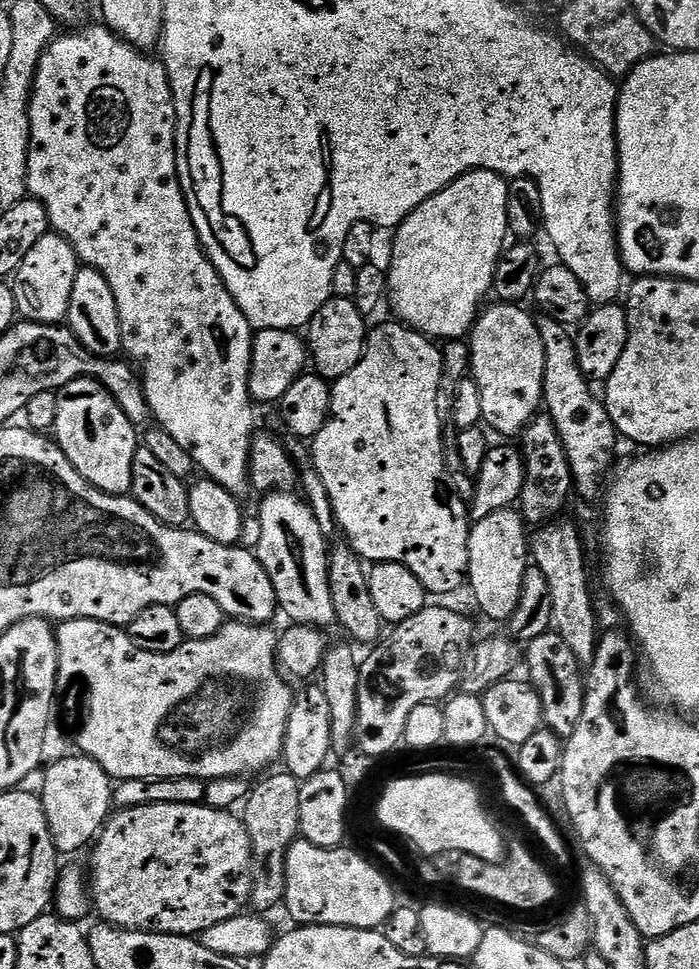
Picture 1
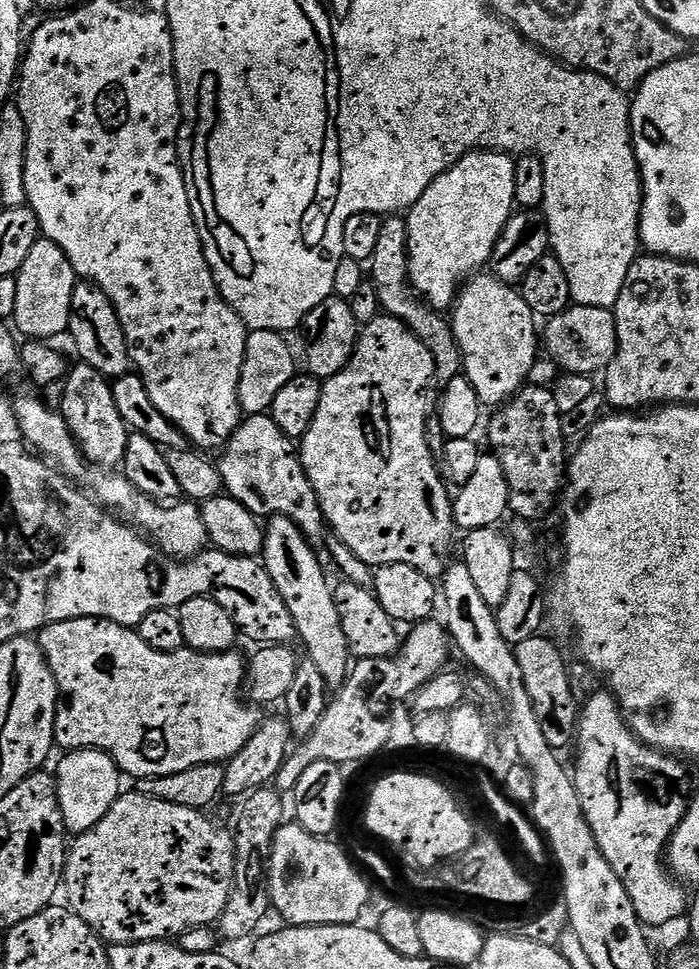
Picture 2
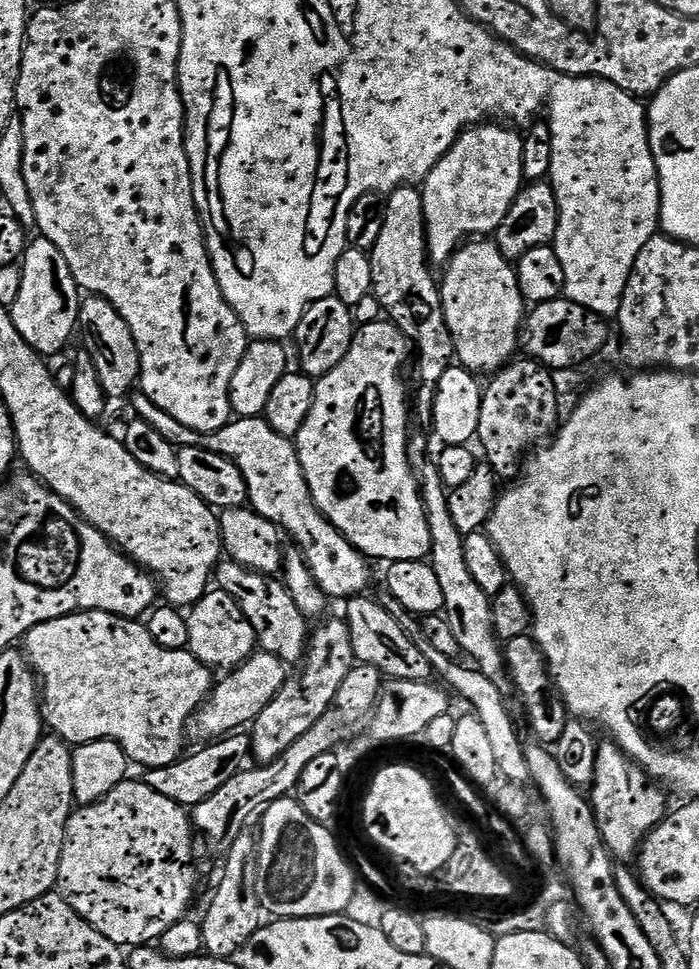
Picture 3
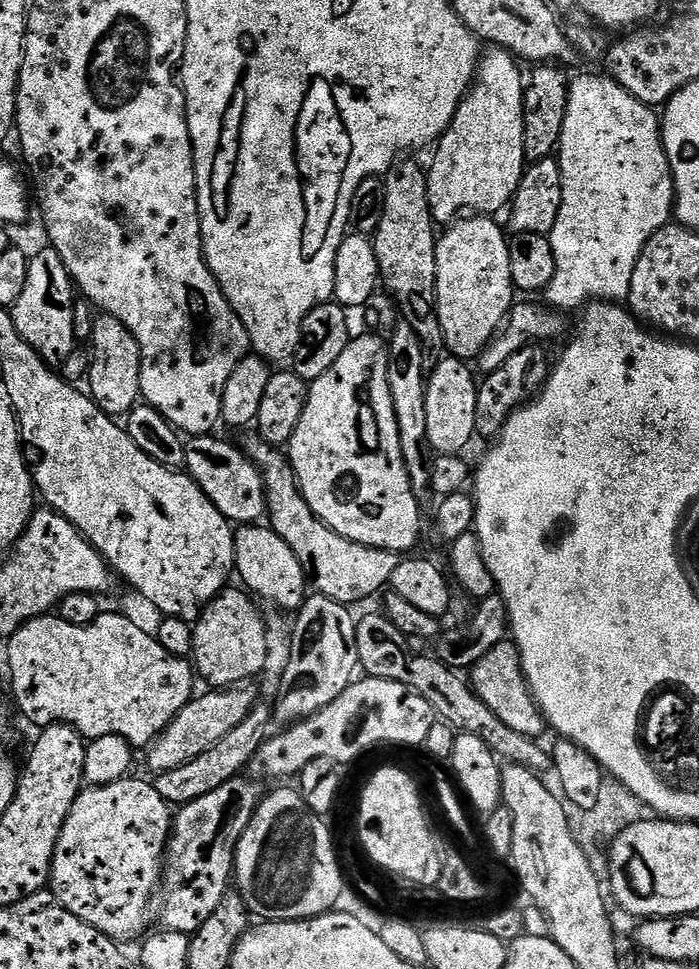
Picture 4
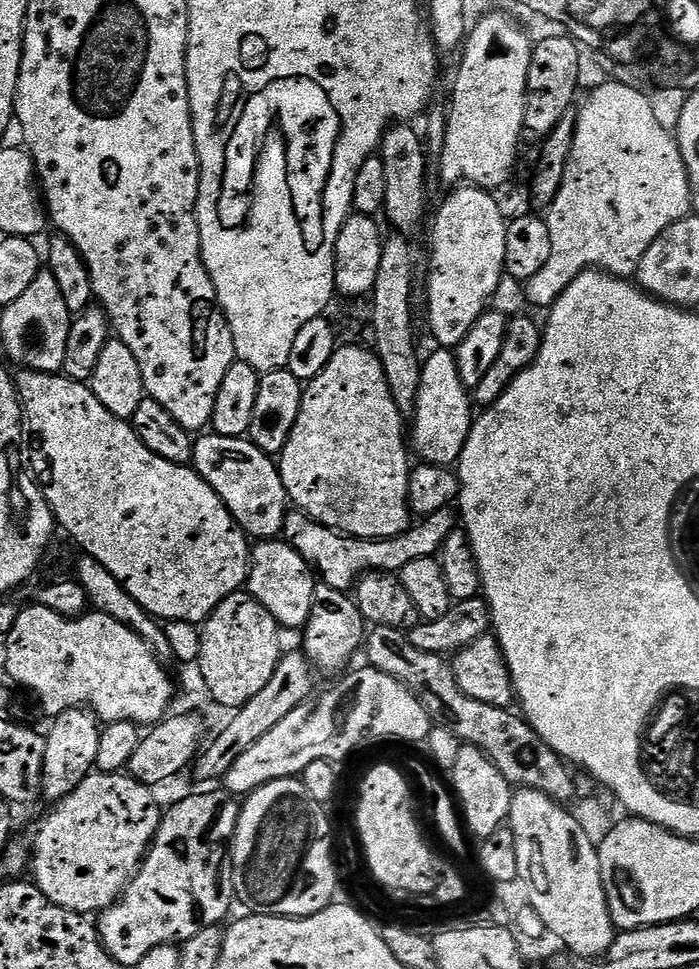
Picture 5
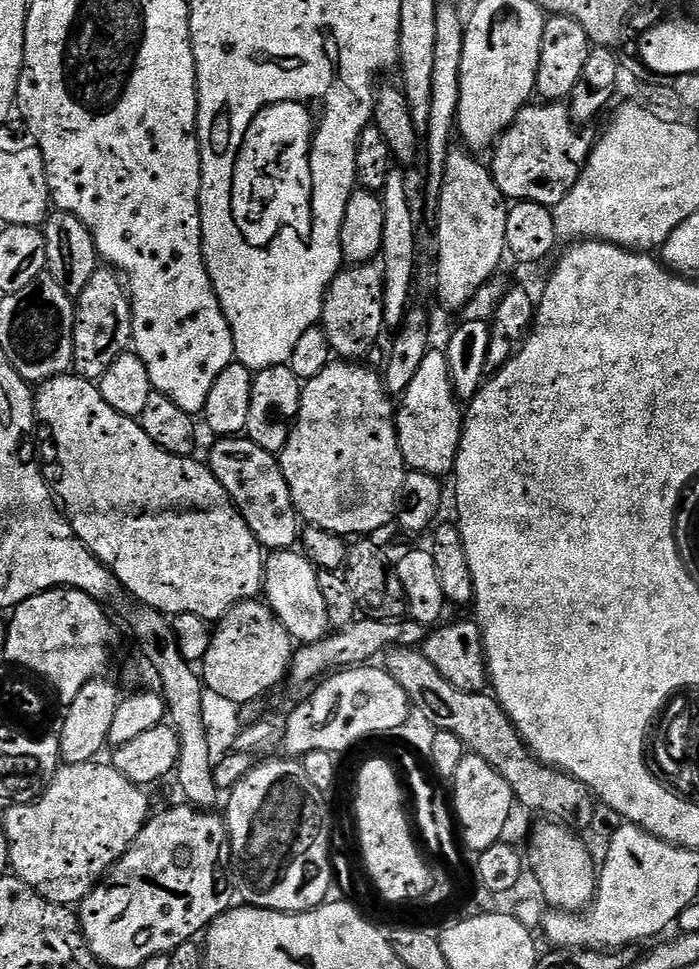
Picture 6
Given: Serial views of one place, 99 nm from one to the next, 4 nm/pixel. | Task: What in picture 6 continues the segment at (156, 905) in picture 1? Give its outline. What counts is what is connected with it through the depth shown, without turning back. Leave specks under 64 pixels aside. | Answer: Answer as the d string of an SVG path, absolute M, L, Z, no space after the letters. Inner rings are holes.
M100 763L60 766L38 802L9 807L9 812L2 820L10 846L11 871L19 880L29 884L39 896L55 904L76 906L85 900L104 879L108 869L122 859L150 819L148 800L144 797L145 789L127 780L111 763Z

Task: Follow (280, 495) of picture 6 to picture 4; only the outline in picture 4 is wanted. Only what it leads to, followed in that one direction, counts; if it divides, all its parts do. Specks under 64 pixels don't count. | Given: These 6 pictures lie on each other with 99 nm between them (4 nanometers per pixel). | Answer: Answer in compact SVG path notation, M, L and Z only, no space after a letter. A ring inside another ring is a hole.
M216 434L193 436L184 445L184 468L187 475L218 506L221 514L233 525L260 524L268 511L264 479L243 447L219 440Z

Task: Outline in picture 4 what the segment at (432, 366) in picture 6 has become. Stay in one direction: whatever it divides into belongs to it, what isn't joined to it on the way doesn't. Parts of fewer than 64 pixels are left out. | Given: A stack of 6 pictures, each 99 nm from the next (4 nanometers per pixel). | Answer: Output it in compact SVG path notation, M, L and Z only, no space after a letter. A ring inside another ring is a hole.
M445 355L445 360L436 364L436 369L426 376L426 434L430 434L433 453L454 456L463 453L464 447L478 432L476 426L477 377L472 377L469 365L455 356Z

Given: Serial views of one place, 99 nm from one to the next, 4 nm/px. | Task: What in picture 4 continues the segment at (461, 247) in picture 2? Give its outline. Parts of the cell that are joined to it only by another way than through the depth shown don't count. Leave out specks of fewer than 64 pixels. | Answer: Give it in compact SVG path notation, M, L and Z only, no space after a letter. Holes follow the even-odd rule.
M497 47L488 51L476 70L475 83L435 145L432 168L430 164L427 169L430 210L440 226L453 223L461 214L496 214L499 208L507 209L526 169L522 150L526 80L520 77L521 65L512 53Z

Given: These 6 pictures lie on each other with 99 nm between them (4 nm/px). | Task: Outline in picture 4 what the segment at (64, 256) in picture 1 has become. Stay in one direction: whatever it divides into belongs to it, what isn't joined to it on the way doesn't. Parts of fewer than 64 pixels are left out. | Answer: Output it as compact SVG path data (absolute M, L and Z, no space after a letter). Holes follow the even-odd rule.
M44 246L37 256L33 255L29 259L26 287L22 289L22 298L18 298L18 302L12 305L10 311L20 337L49 366L60 365L78 348L74 336L72 292L74 296L72 275L66 270L62 258L51 246Z

